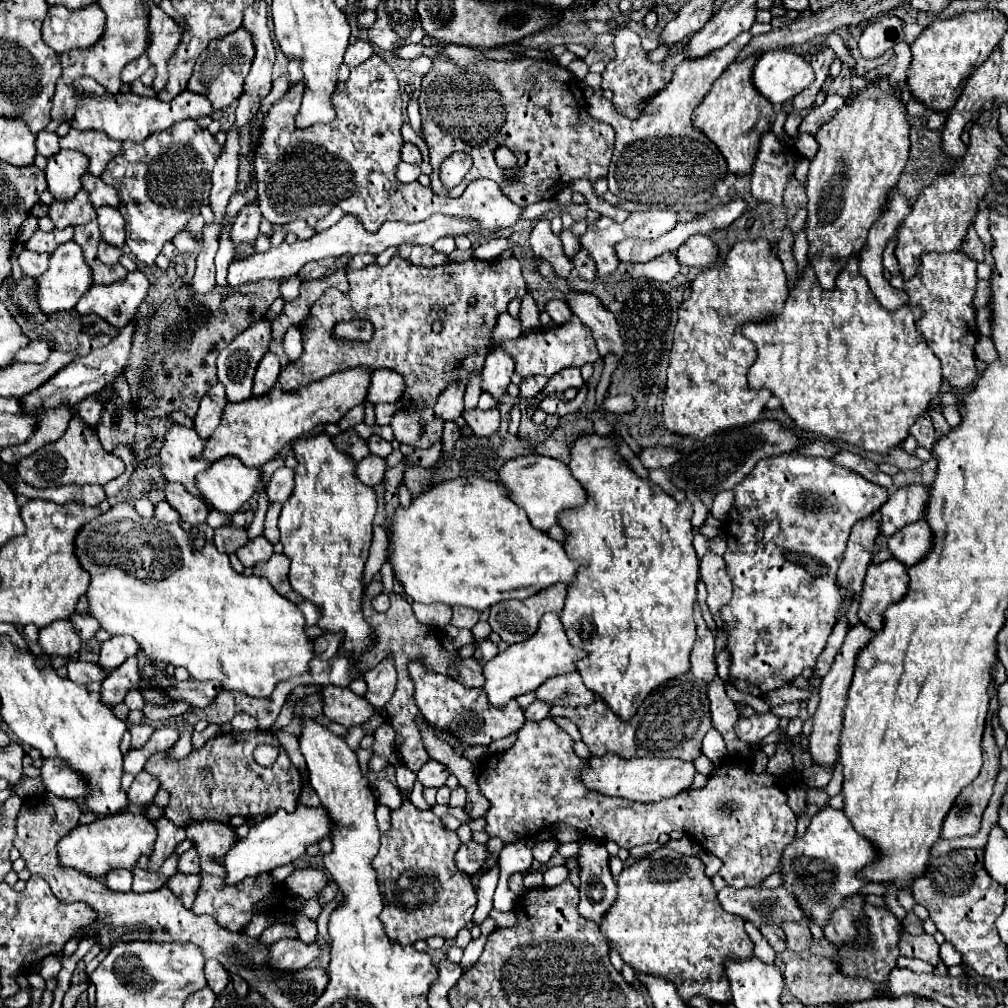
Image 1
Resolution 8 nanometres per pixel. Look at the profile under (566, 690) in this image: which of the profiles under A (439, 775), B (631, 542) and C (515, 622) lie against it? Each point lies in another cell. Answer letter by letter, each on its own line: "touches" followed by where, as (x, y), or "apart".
A: apart
B: touches (585, 684)
C: apart

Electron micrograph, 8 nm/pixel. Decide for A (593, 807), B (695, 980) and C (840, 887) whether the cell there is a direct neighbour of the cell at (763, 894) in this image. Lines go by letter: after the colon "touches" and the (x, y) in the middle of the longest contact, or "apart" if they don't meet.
A: touches (743, 887)
B: touches (727, 911)
C: touches (796, 899)

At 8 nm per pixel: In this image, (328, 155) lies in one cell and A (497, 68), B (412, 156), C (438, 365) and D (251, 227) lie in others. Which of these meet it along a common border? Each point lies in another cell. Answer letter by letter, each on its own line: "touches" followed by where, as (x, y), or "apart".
A: touches (472, 181)
B: touches (401, 150)
C: apart
D: touches (259, 208)

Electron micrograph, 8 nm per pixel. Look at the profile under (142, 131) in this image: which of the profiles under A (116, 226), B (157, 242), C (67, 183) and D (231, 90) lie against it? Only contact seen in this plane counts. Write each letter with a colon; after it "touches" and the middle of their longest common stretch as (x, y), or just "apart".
A: apart
B: touches (158, 131)
C: apart
D: touches (202, 95)

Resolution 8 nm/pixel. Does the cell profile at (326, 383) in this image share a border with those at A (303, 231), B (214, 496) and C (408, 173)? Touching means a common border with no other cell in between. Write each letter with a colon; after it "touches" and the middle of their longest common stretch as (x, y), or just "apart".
A: apart
B: touches (239, 459)
C: apart

